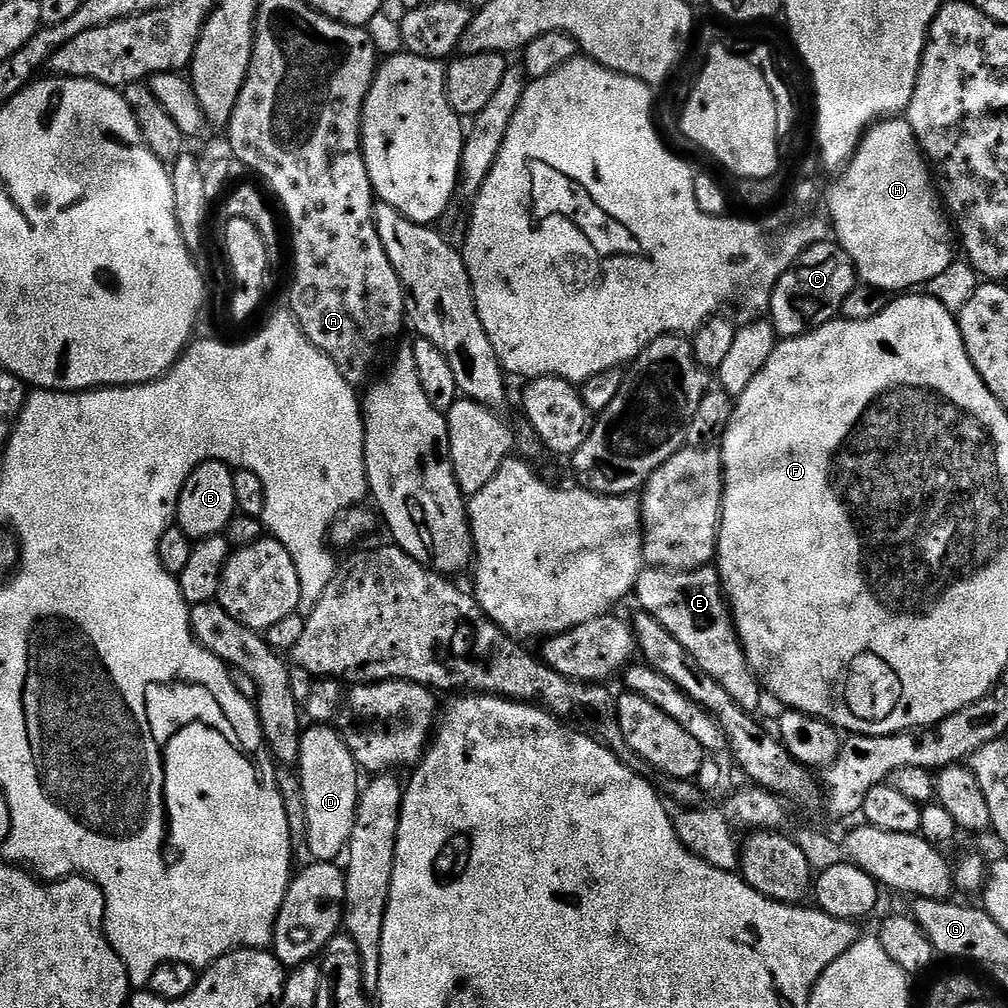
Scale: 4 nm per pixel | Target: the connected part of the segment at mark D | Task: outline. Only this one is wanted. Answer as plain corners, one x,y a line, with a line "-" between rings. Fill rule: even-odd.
312,724
301,731
298,775
302,794
305,796
308,827
306,852
312,855
309,857
316,862
339,861
345,855
350,834
354,830
362,772
357,768
355,758
335,727

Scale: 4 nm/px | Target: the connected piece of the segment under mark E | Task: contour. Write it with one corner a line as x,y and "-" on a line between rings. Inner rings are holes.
645,567
636,583
635,596
640,603
637,605
654,618
658,618
658,622
662,622
662,626
666,626
666,630
670,630
674,638
678,638
678,642
682,642
682,646
686,646
686,650
694,654
698,666
702,666
706,674
718,678
718,683
726,689
726,694
730,694
730,698
734,698
734,702
738,702
742,710
753,714
759,713
760,703
766,700
766,696
762,691
760,679
754,674
746,658
744,647
740,645
740,635
736,633
736,622
732,619
732,610
724,595
724,584
715,567
689,568
687,572
678,572
674,568

